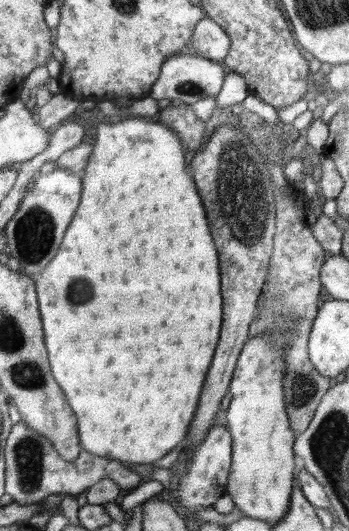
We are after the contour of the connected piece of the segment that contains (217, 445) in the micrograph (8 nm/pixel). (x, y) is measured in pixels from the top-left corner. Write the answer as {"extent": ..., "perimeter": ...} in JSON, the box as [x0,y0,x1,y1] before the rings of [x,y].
{"extent":[177,426,232,513],"perimeter":[[[213,426],[195,449],[185,474],[180,478],[177,490],[177,500],[192,513],[213,505],[225,495],[231,469],[232,441],[232,435],[226,427]]]}

